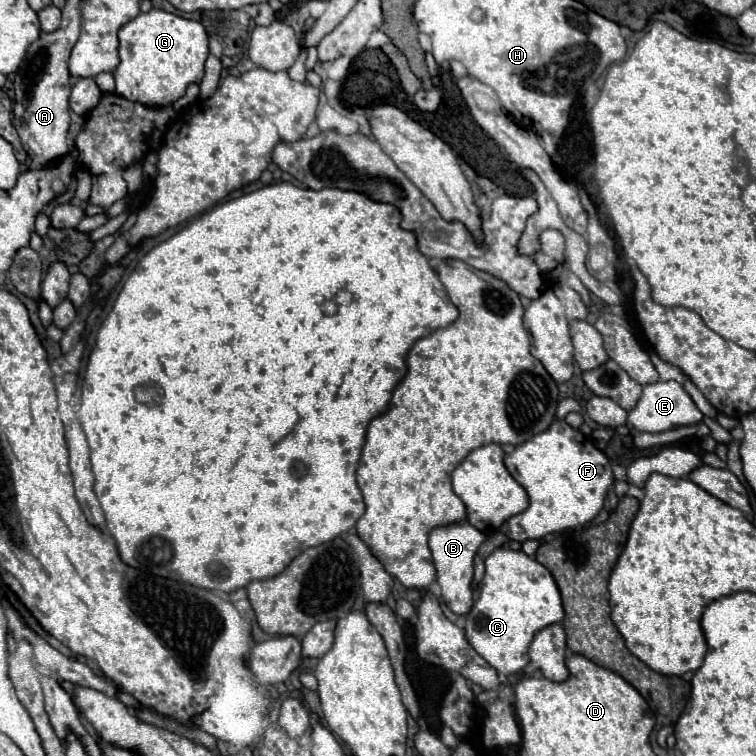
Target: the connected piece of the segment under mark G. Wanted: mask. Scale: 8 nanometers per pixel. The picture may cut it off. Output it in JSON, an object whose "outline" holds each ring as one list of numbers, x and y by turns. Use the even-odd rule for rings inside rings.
{"outline":[[164,10,138,14,118,32,120,64,114,70,116,94,140,102,150,108,160,108,184,96,186,88,200,82,204,76,204,60,208,56,208,34,200,22,180,18]]}

